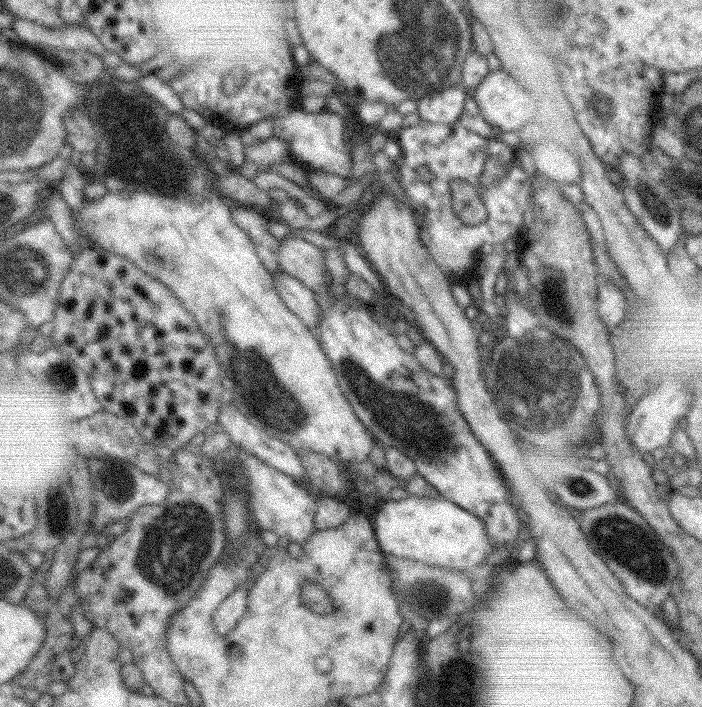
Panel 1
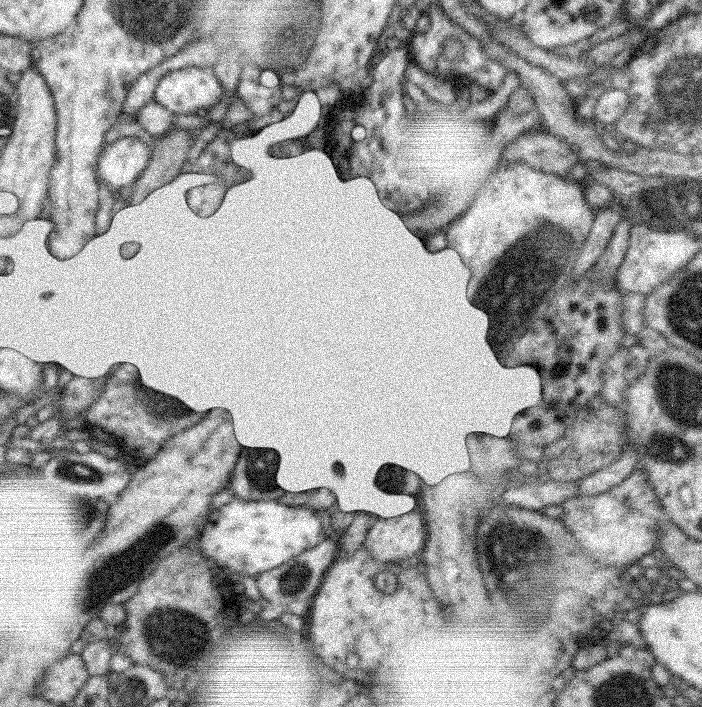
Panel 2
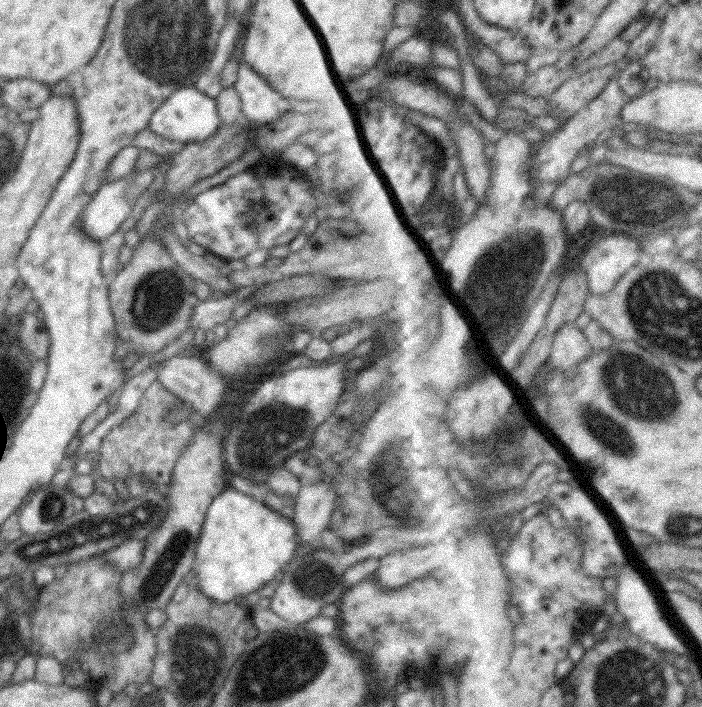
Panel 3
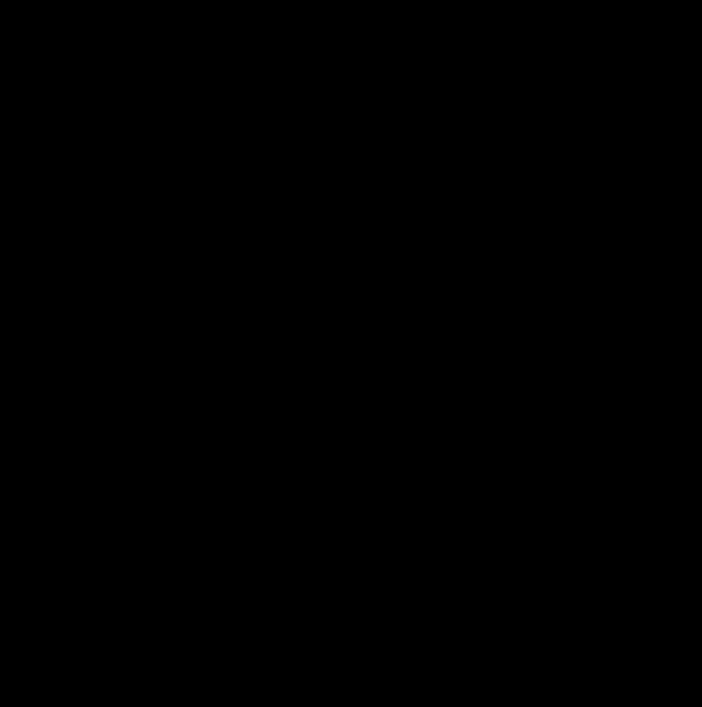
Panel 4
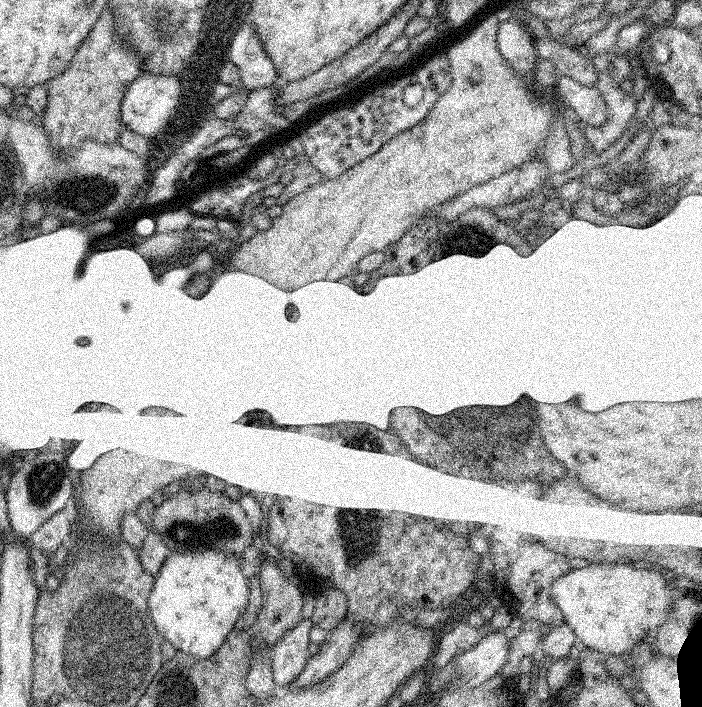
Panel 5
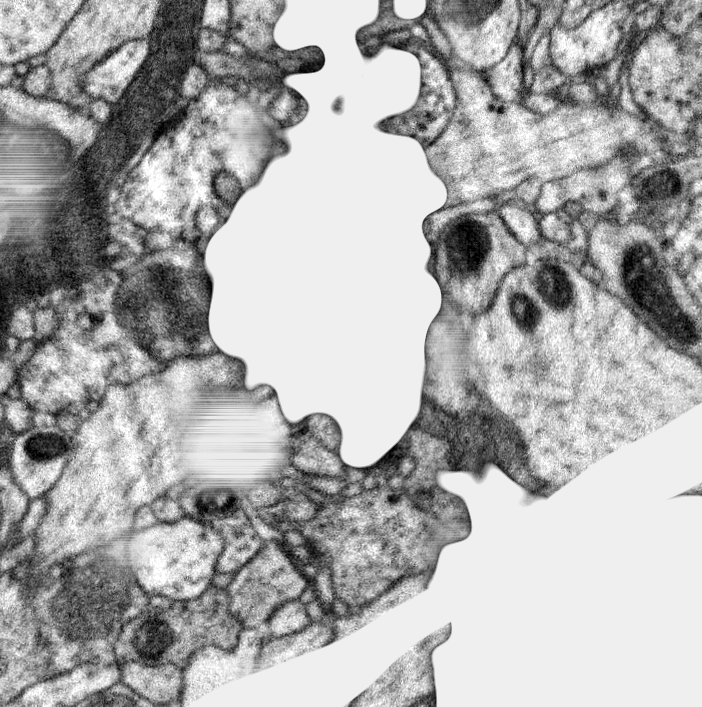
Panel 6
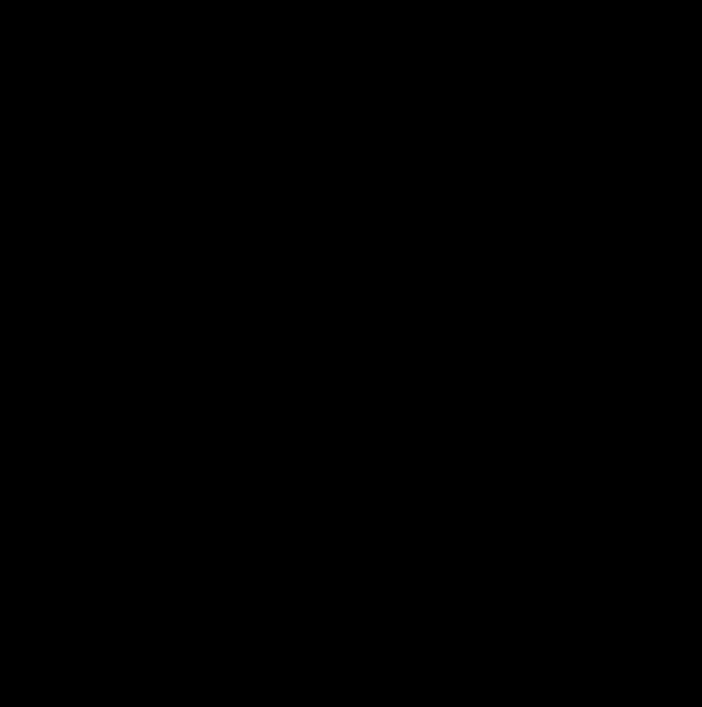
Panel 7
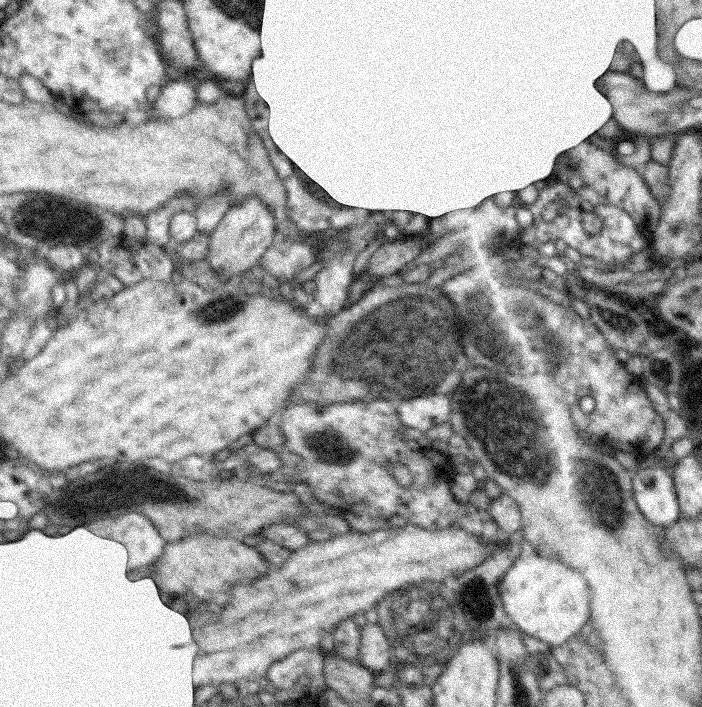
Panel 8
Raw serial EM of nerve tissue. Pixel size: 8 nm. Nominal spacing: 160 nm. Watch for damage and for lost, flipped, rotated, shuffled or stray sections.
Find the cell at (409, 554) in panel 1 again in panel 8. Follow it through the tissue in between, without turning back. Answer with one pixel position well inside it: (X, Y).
(537, 596)

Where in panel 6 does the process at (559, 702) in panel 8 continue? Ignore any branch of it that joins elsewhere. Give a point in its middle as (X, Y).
(159, 685)

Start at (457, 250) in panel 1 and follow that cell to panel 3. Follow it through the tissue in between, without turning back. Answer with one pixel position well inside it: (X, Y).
(261, 210)

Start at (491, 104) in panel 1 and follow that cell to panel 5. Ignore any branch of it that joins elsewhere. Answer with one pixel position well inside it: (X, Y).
(146, 110)

